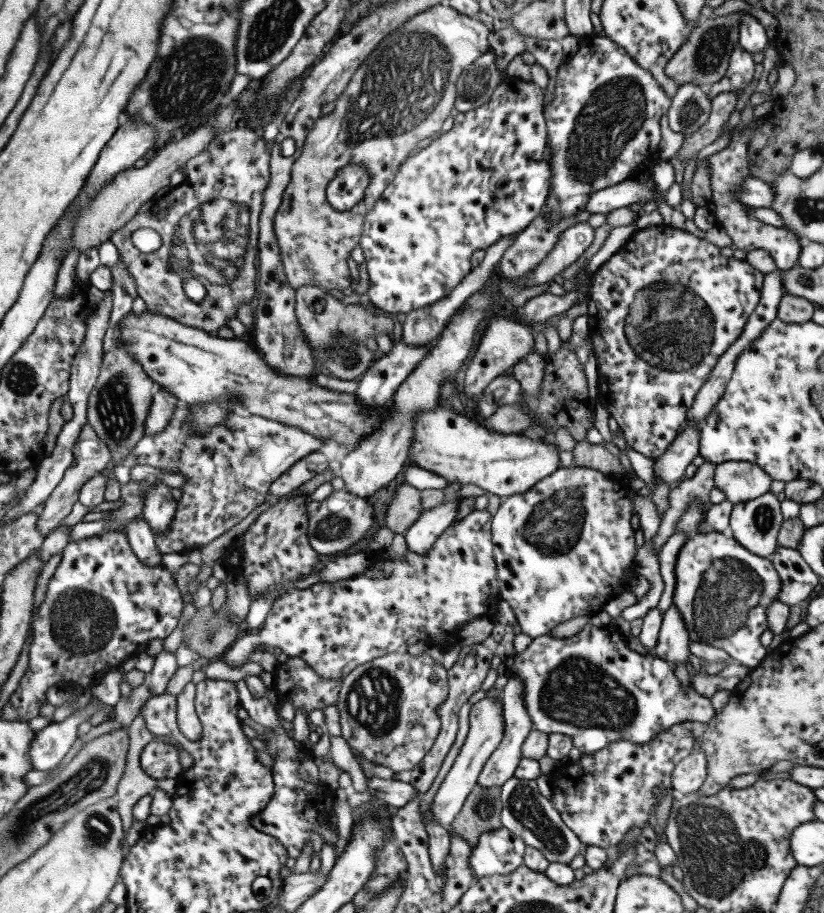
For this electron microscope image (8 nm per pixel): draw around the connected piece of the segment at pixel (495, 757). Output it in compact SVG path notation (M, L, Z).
M509 678L506 685L502 690L502 716L504 716L504 736L498 748L490 755L488 761L482 771L480 771L480 777L478 777L477 784L480 784L482 788L494 788L494 786L502 786L509 778L514 777L514 772L518 768L520 760L522 760L522 744L526 740L526 737L533 729L532 720L528 716L528 710L524 706L524 700L522 700L522 680L518 678Z

